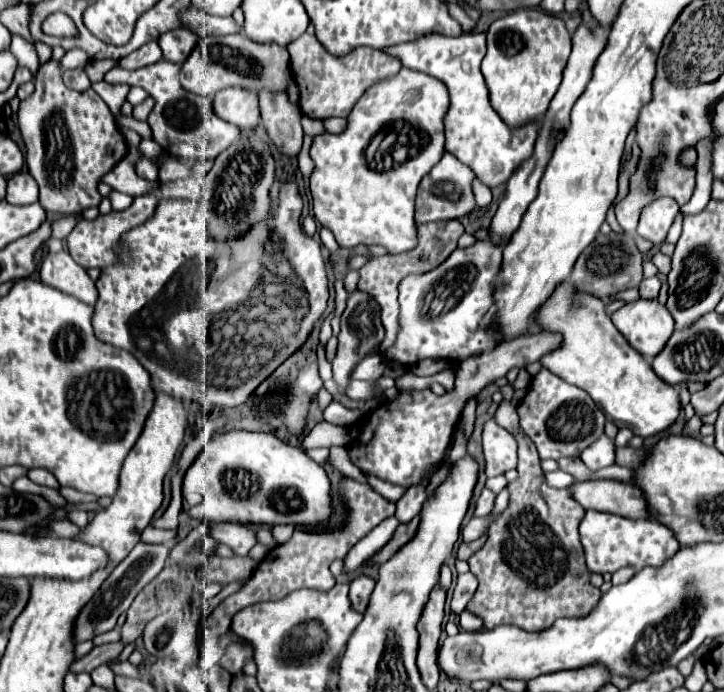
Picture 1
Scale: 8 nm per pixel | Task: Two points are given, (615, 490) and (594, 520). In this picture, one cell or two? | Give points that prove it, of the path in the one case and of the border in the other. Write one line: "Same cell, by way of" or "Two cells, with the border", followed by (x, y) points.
Two cells, with the border (586, 510), (614, 513), (615, 515), (622, 515), (623, 517), (628, 517), (629, 519), (651, 517)

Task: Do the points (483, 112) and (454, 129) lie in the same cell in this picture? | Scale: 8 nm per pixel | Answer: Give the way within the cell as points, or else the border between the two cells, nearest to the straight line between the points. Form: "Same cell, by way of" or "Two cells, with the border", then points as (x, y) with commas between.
Same cell, by way of (468, 124)

